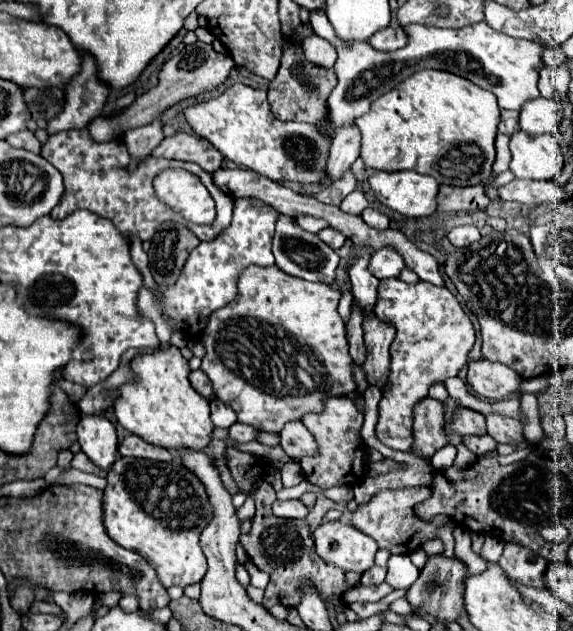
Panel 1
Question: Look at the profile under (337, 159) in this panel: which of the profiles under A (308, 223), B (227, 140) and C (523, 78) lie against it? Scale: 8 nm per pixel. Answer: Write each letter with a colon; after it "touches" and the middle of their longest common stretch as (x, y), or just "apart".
A: apart
B: touches (327, 158)
C: touches (341, 126)

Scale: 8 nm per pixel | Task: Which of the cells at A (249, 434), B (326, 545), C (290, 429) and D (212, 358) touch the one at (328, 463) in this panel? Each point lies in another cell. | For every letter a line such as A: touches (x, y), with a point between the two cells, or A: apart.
A: apart
B: apart
C: touches (313, 437)
D: touches (324, 405)

